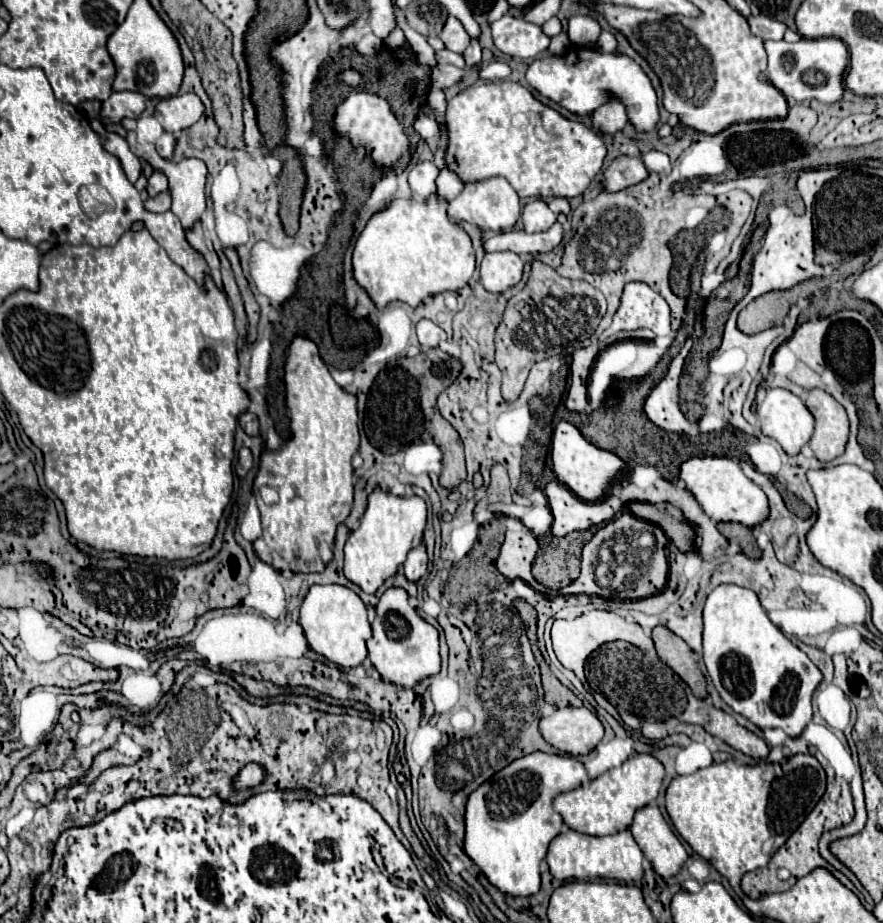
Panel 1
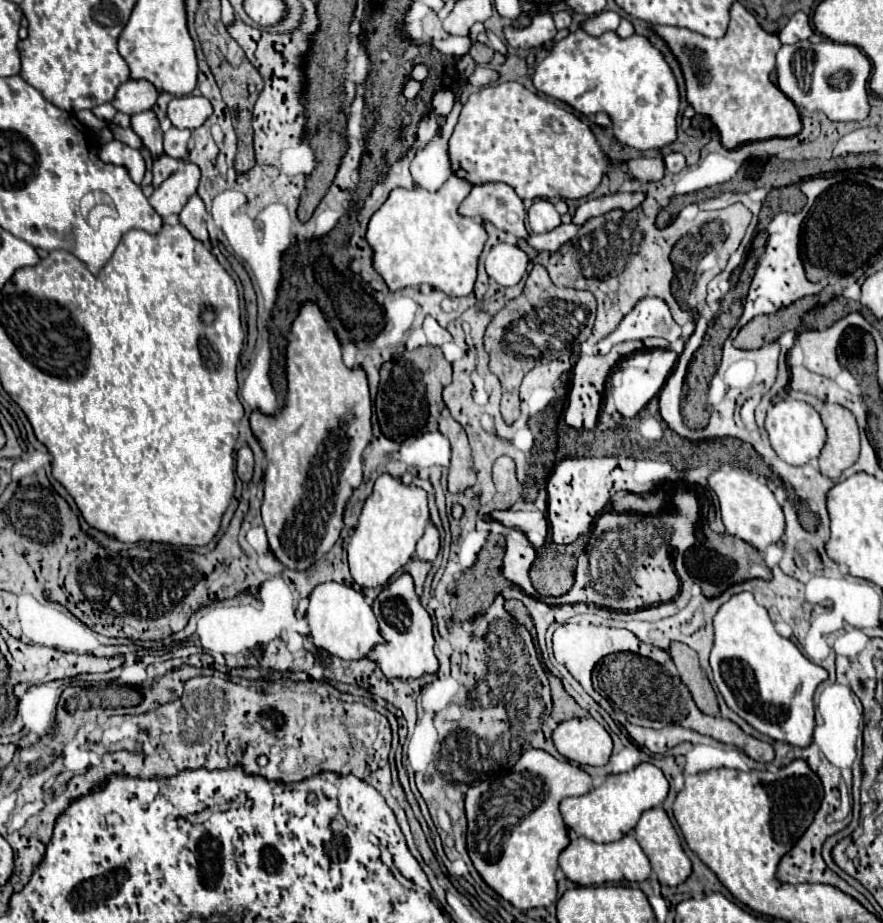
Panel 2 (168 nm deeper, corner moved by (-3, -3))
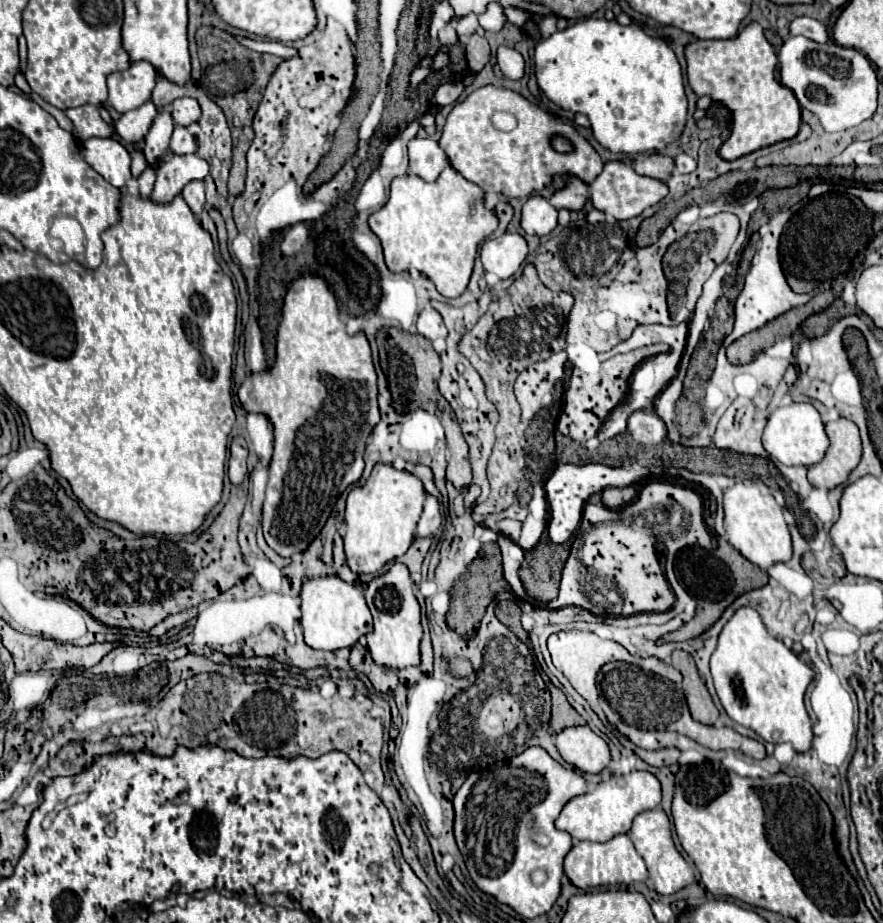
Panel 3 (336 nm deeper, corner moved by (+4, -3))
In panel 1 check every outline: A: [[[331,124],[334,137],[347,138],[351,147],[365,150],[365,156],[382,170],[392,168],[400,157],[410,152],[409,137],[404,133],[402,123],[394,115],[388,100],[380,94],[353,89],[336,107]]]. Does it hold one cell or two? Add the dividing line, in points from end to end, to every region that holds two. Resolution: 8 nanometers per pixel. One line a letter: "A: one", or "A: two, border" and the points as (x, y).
A: one

